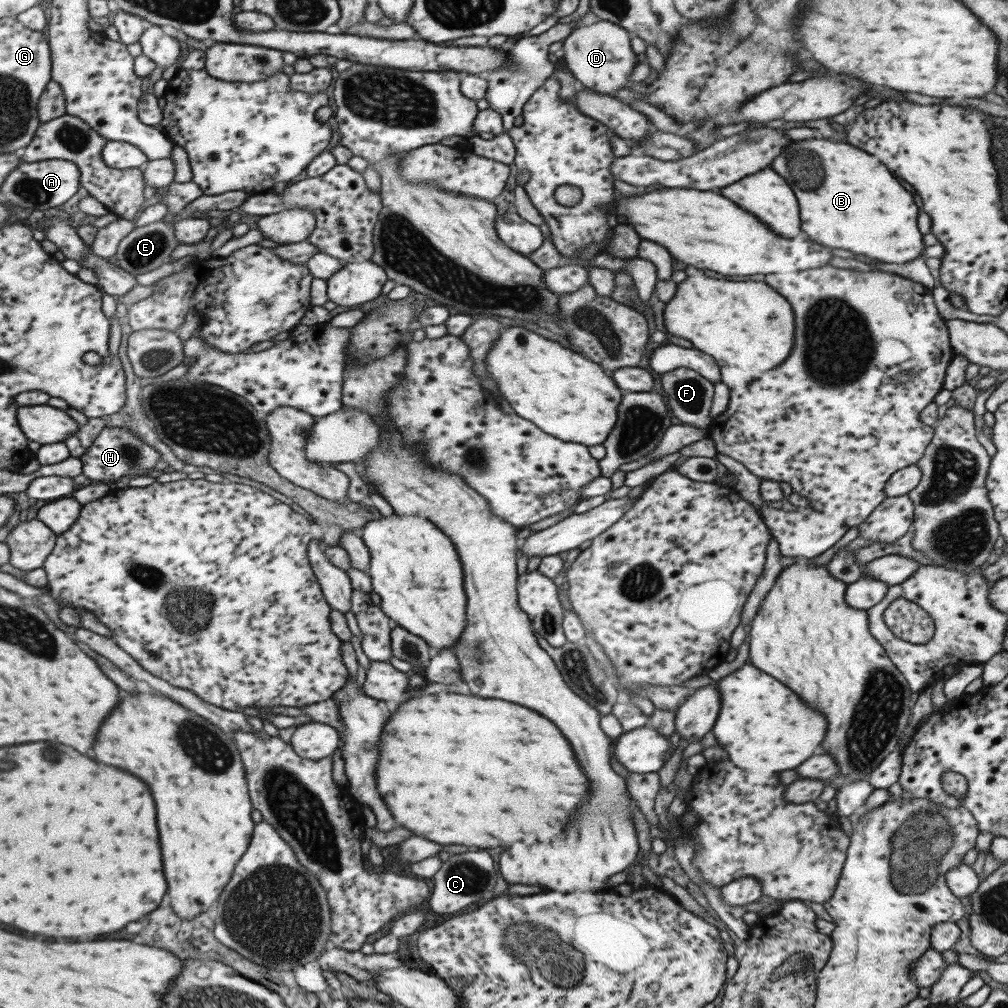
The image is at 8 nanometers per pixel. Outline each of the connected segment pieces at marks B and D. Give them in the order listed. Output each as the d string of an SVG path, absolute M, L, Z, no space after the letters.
M823 138L792 141L779 153L770 168L791 186L799 202L799 216L803 220L801 228L805 234L809 234L809 240L887 264L903 264L921 256L925 245L921 239L923 235L917 230L917 204L913 201L913 196L873 156L849 144L831 144L831 141Z
M605 20L578 27L562 41L560 53L563 54L563 65L577 80L578 86L615 96L615 91L620 87L634 87L629 75L635 66L636 55L631 50L630 37L623 28Z

